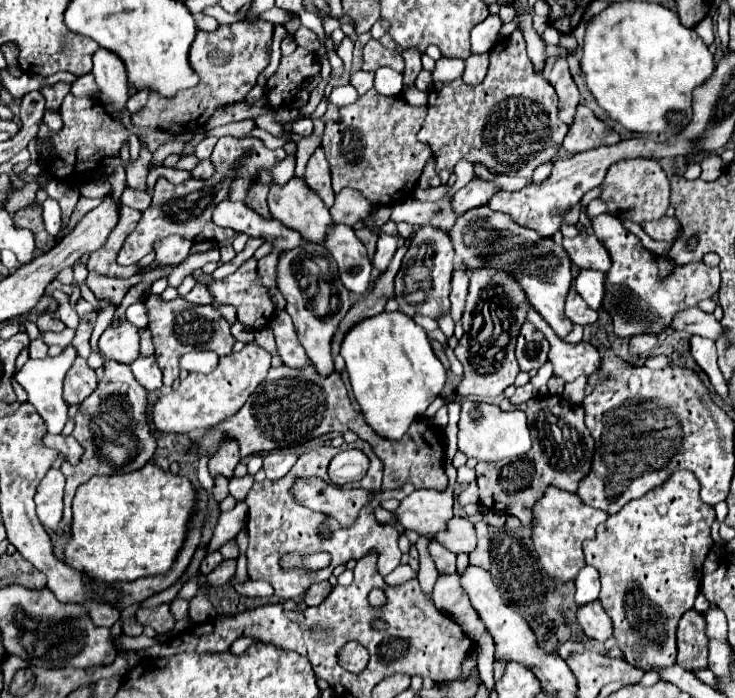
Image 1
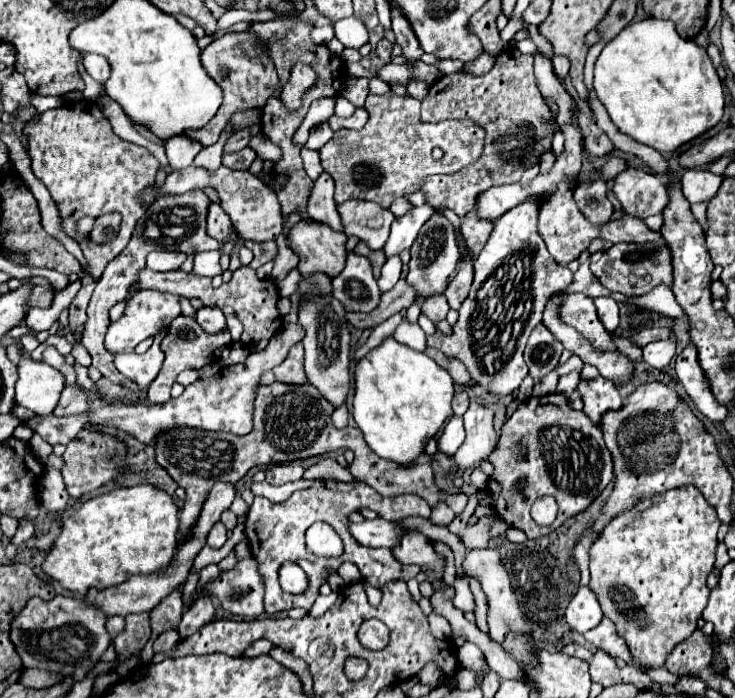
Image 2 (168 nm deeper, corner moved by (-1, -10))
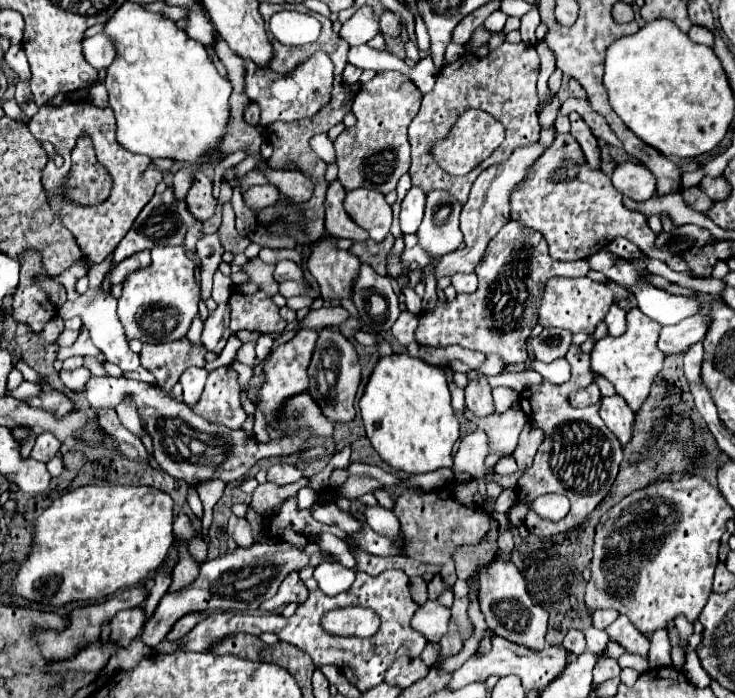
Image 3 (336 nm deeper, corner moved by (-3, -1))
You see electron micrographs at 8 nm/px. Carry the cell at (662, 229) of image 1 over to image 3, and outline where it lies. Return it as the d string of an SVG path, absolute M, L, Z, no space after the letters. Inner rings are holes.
M570 133L556 135L544 157L530 167L526 179L512 193L512 219L526 229L542 233L548 241L550 255L558 261L588 259L602 251L614 237L626 237L649 258L660 259L670 266L679 263L680 273L695 277L680 254L656 249L656 233L650 231L646 217L626 209L622 205L622 195L614 189L610 177L586 163L578 141Z

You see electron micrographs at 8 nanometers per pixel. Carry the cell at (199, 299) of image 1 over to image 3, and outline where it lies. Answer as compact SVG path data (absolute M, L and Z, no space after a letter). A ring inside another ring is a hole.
M218 305L218 309L214 313L210 313L208 321L204 323L204 331L202 331L202 345L220 355L220 351L224 349L228 337L230 337L230 313L228 313L228 305Z

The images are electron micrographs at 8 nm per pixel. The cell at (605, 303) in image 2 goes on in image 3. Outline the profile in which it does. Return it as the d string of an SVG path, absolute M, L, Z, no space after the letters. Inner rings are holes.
M616 303L612 305L612 309L606 315L606 325L608 325L608 333L612 337L620 337L626 329L626 311L622 311Z

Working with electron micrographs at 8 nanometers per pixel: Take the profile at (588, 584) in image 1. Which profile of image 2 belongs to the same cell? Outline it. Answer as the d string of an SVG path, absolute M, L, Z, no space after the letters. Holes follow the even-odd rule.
M580 586L566 608L566 622L580 634L592 630L602 620L598 598L590 586Z

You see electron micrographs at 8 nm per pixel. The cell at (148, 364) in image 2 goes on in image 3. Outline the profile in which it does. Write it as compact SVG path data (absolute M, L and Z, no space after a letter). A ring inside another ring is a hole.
M94 287L88 289L84 295L80 295L76 301L66 301L58 310L58 316L63 320L78 316L82 317L84 329L88 329L90 339L94 341L94 345L106 355L106 359L114 365L118 365L124 373L134 371L140 367L140 355L132 353L124 335L124 327L120 325L118 313L116 313L116 299L112 297L110 291L104 291L102 287Z

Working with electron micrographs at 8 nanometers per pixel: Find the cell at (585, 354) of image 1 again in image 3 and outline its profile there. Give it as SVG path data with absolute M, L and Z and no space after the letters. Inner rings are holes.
M602 397L602 409L600 417L606 423L606 427L618 437L622 445L626 445L632 439L634 431L634 411L628 409L628 403L620 397Z

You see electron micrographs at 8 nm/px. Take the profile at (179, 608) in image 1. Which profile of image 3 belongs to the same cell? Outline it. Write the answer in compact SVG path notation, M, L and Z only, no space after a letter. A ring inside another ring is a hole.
M194 539L194 541L190 543L190 553L192 553L192 557L194 557L198 563L204 563L204 559L206 559L206 543L204 543L202 539Z

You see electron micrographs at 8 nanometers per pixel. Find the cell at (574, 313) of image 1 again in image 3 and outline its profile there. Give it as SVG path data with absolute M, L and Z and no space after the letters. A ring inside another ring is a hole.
M552 277L548 279L542 293L542 303L538 309L538 323L542 327L560 327L572 333L580 333L580 331L592 333L596 325L606 317L612 303L614 303L614 293L606 283L592 281L588 277L580 277L580 279Z

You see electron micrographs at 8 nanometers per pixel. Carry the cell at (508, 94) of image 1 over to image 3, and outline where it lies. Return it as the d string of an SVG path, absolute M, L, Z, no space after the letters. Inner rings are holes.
M504 41L498 49L490 51L488 57L484 59L472 53L466 53L454 63L448 63L446 67L442 67L434 89L428 95L424 95L420 113L414 117L408 129L408 137L412 145L412 167L409 169L412 183L420 185L424 191L446 189L460 201L460 205L464 205L468 201L470 187L480 175L480 171L500 161L506 161L514 149L536 143L538 133L540 133L540 123L538 123L538 113L536 113L538 73L540 73L540 57L534 45L528 45L522 41L520 43ZM468 109L482 109L490 113L494 119L502 121L502 125L506 127L506 141L474 171L470 171L464 177L452 177L444 173L438 167L438 163L432 159L432 143L438 143L440 137L444 137L456 119Z

